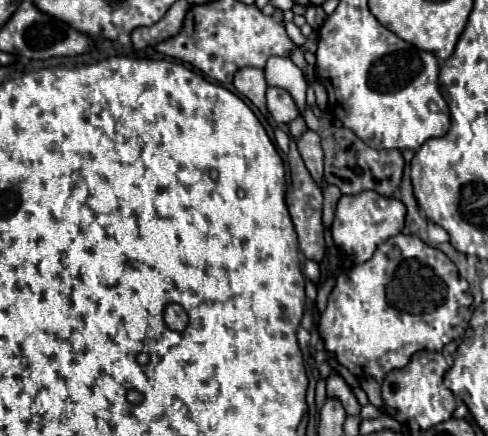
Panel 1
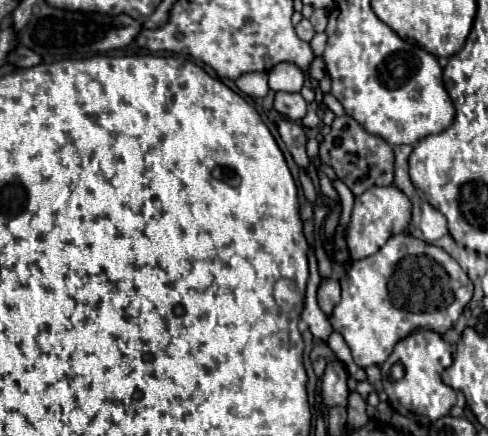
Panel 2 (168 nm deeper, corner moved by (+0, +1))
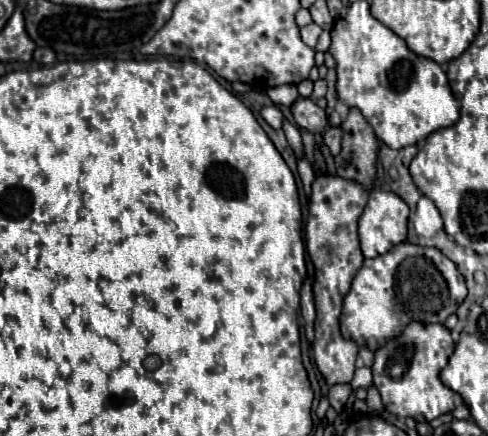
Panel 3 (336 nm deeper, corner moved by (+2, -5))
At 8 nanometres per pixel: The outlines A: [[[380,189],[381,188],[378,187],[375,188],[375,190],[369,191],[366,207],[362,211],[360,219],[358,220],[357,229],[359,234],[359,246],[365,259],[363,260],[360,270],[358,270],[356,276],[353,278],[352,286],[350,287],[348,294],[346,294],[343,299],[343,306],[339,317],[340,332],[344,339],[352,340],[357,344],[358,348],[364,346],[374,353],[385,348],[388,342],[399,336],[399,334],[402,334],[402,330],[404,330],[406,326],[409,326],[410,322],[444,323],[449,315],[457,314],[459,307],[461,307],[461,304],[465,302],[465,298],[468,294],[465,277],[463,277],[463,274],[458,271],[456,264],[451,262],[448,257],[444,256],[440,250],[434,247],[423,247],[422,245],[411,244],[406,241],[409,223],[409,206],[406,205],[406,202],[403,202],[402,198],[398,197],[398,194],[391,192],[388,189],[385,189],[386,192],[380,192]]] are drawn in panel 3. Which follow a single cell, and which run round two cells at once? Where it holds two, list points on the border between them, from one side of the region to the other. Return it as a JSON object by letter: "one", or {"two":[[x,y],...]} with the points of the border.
{"A":{"two":[[405,241],[397,243],[384,253],[365,259]]}}

